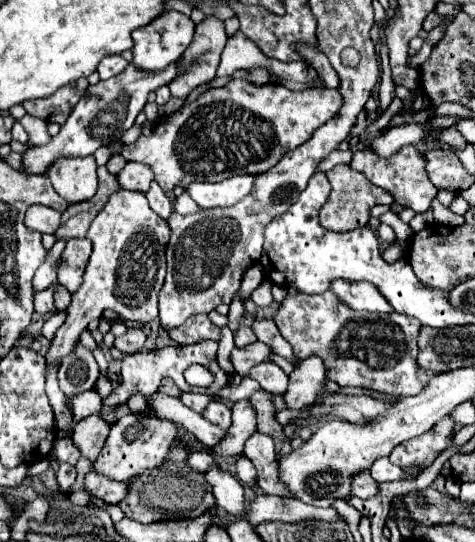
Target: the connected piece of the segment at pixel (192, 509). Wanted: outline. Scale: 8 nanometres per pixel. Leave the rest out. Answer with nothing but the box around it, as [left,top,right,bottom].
[119,442,215,524]

